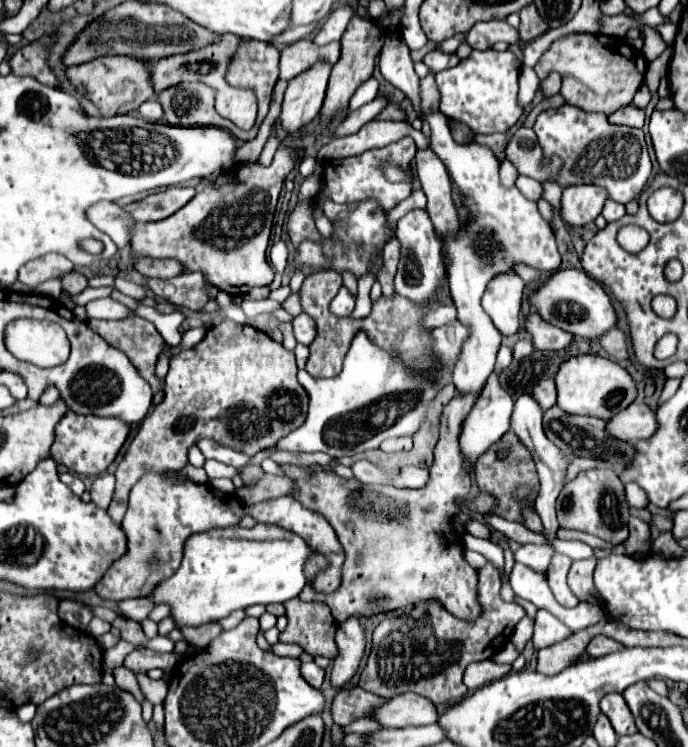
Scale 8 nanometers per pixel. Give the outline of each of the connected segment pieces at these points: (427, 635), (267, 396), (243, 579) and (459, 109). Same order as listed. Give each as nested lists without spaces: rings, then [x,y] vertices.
[[[487,562],[479,570],[479,602],[483,606],[483,616],[479,620],[463,622],[435,600],[415,604],[409,614],[385,618],[373,630],[373,644],[359,678],[359,686],[381,698],[415,692],[431,700],[435,706],[445,706],[465,698],[469,692],[463,684],[465,668],[473,662],[495,656],[505,644],[505,628],[509,642],[517,622],[525,616],[523,606],[501,600],[499,588],[499,572],[491,562]]]
[[[223,320],[221,324],[211,326],[199,344],[177,354],[169,362],[169,372],[165,378],[165,400],[163,404],[155,406],[153,412],[143,420],[137,436],[133,438],[129,450],[115,470],[117,488],[107,508],[109,516],[115,522],[121,522],[133,484],[147,472],[181,470],[181,450],[191,448],[199,438],[215,440],[249,456],[261,452],[263,448],[275,446],[275,442],[301,426],[307,416],[309,398],[303,386],[297,382],[295,374],[297,366],[293,352],[287,350],[281,342],[271,340],[265,332],[259,332],[251,326],[235,324],[233,320]]]
[[[257,523],[250,529],[241,526],[215,528],[193,534],[185,544],[179,570],[169,580],[161,582],[151,592],[149,600],[155,606],[167,604],[175,628],[179,630],[221,620],[233,610],[253,604],[287,602],[305,588],[303,564],[309,554],[311,548],[303,538],[271,524]]]
[[[473,50],[469,58],[461,60],[455,68],[435,74],[441,92],[441,112],[447,118],[461,120],[477,134],[507,132],[523,114],[523,108],[517,102],[519,68],[521,64],[511,50]]]

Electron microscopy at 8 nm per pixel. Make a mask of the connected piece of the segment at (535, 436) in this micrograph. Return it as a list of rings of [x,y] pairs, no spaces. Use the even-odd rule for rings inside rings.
[[[523,394],[515,400],[515,408],[513,408],[513,414],[511,414],[511,432],[521,440],[521,444],[531,452],[533,456],[533,462],[537,466],[537,474],[539,474],[539,494],[535,498],[535,508],[543,520],[543,526],[545,526],[545,536],[547,538],[553,538],[555,536],[555,530],[557,530],[557,516],[555,516],[555,502],[557,502],[557,496],[561,494],[563,490],[563,484],[565,484],[565,474],[567,474],[567,468],[571,464],[571,458],[567,458],[543,432],[543,424],[541,424],[541,418],[543,418],[543,410],[541,406],[529,396],[529,394]]]

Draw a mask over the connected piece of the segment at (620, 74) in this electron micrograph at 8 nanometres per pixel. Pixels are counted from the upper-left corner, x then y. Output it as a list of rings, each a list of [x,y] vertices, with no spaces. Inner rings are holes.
[[[569,34],[557,38],[545,54],[551,54],[549,70],[561,74],[561,96],[567,104],[593,112],[615,112],[631,104],[645,76],[645,56],[629,44],[603,34]]]

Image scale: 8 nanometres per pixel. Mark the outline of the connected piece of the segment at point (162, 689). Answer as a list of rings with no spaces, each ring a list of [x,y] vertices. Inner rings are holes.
[[[139,674],[139,686],[145,694],[145,698],[155,706],[155,704],[163,704],[165,696],[168,693],[168,683],[160,680],[151,680],[147,674]]]

